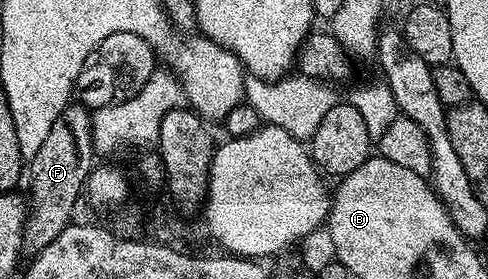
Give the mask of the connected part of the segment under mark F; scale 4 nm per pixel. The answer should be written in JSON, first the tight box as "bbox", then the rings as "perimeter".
{"bbox":[24,102,94,253],"perimeter":[[[70,102],[58,114],[54,126],[50,126],[50,134],[46,134],[46,142],[38,146],[38,154],[30,157],[30,172],[32,168],[32,200],[28,204],[28,221],[24,224],[24,246],[29,253],[41,252],[62,230],[66,230],[73,223],[72,211],[76,208],[76,199],[85,191],[88,175],[94,167],[94,153],[91,138],[92,112],[79,102]]]}

